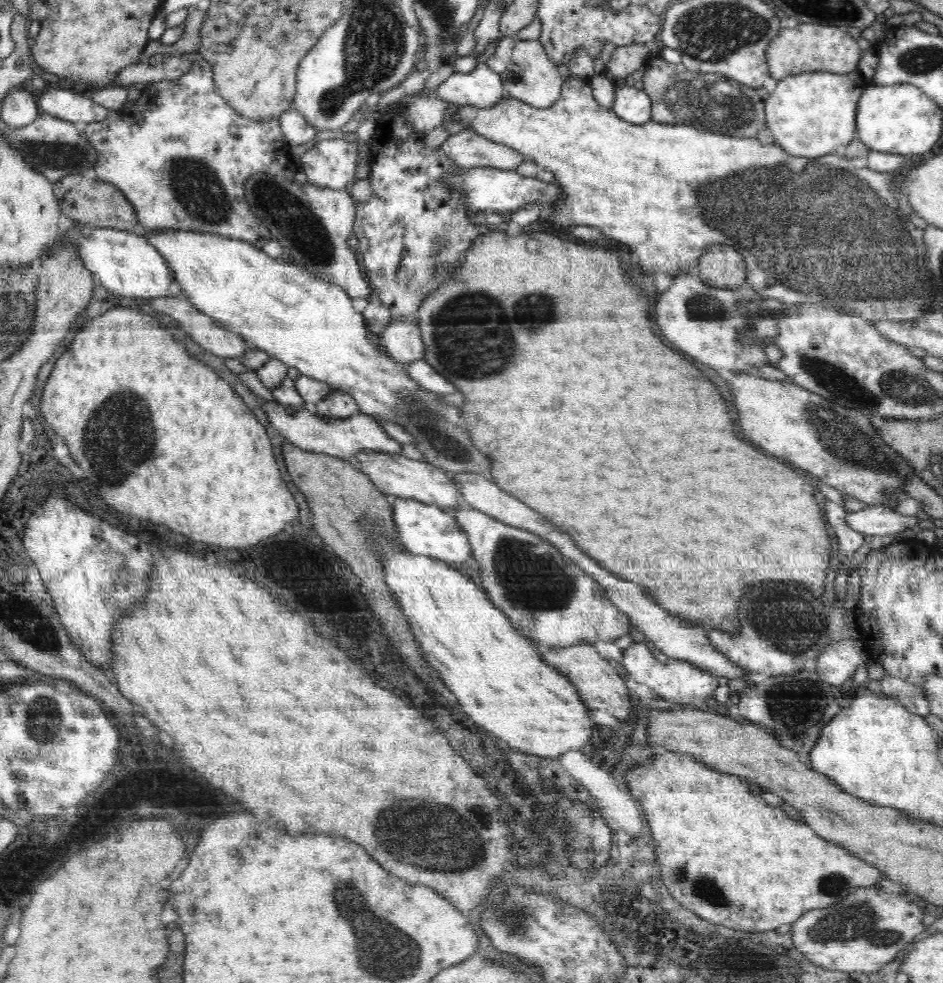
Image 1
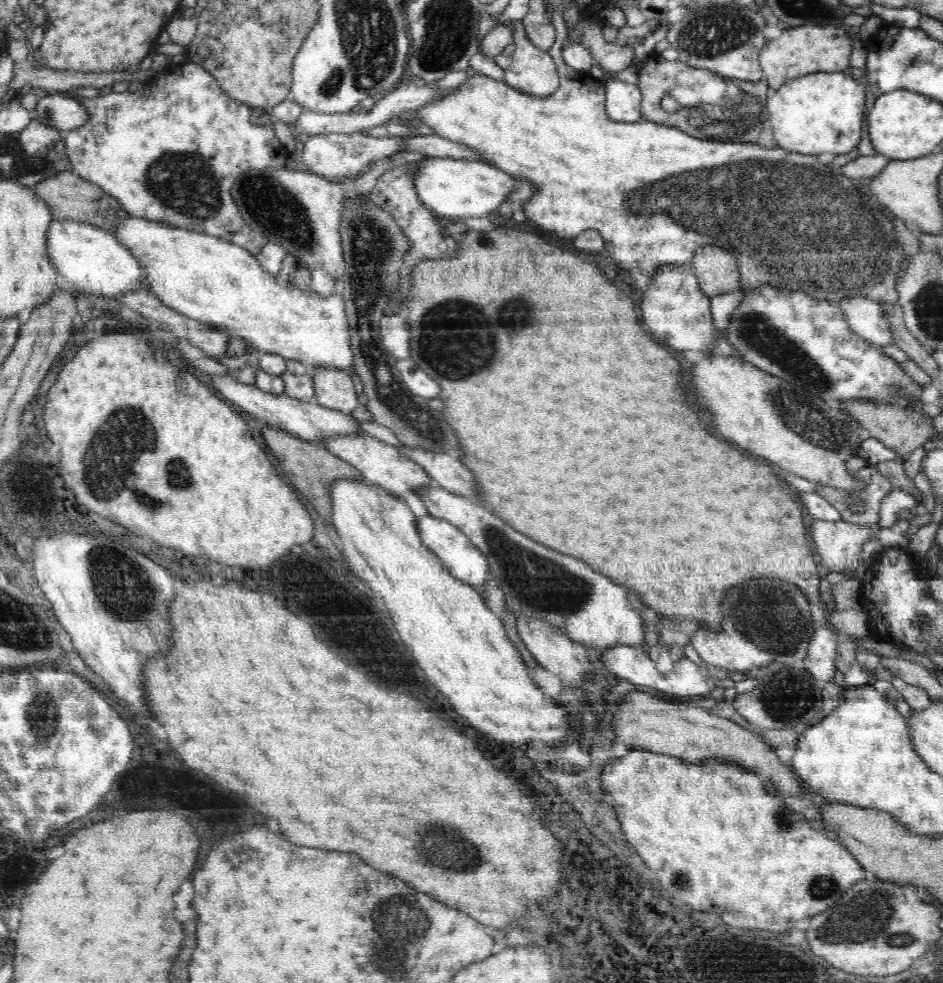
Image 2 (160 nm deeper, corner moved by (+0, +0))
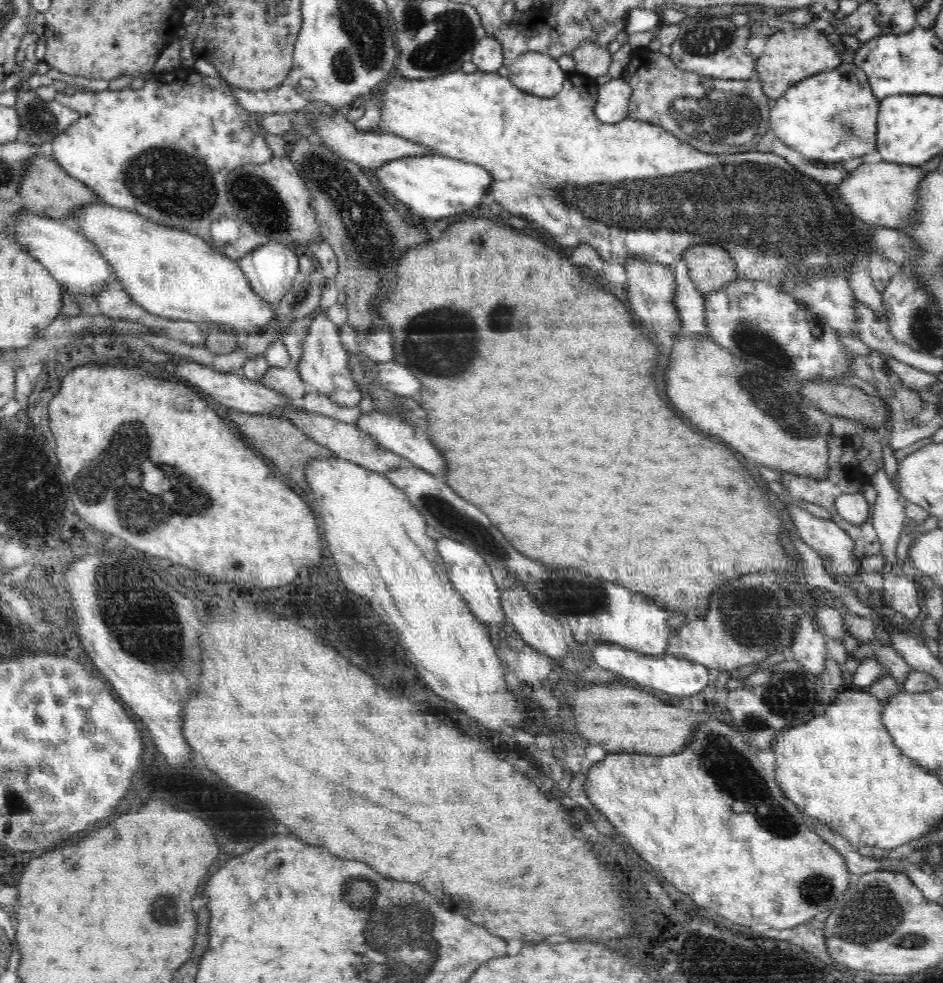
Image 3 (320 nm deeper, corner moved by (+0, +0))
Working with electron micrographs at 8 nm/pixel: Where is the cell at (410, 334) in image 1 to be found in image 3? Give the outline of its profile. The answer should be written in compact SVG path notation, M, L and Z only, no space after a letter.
M346 322L339 332L342 345L347 352L352 352L355 358L358 354L369 358L372 362L388 362L392 360L392 337L387 328L375 328L369 335L358 338L356 329Z

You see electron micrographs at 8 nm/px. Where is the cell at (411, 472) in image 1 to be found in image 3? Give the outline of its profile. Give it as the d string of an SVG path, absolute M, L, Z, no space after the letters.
M287 410L284 411L286 411L286 419L290 420L296 428L306 433L315 443L329 448L333 454L346 460L346 462L354 463L355 466L374 471L378 475L386 475L392 470L404 468L408 464L403 456L384 448L372 435L366 434L357 425L342 422L316 412L305 414L306 410L302 414L293 412L293 410L290 410L290 414L287 414Z

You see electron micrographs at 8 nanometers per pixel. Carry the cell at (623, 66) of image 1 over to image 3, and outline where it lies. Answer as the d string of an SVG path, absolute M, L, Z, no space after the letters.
M582 42L572 52L576 62L574 71L595 79L609 73L612 62L612 54L608 48L602 48L593 42Z

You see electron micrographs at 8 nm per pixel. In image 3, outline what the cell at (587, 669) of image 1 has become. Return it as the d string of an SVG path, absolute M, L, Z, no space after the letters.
M505 588L501 590L503 610L509 623L518 631L519 637L526 641L536 651L560 660L570 648L570 643L564 639L562 626L557 618L546 615L536 603L534 596L522 589Z

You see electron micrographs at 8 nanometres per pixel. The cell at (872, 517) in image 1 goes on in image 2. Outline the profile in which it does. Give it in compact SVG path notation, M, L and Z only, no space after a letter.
M842 519L836 522L826 522L825 520L811 521L814 545L818 548L818 557L822 557L822 566L828 568L828 572L843 572L854 577L861 563L862 546L870 538L878 538L883 547L896 547L906 549L908 540L901 537L900 532L892 528L879 528L877 524L861 526L861 524L850 524Z

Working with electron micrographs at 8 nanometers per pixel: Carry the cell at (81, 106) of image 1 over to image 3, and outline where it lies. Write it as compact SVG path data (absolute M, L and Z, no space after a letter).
M22 89L14 109L21 119L18 141L50 143L80 118L79 112L59 104L55 99L42 100L35 91Z

